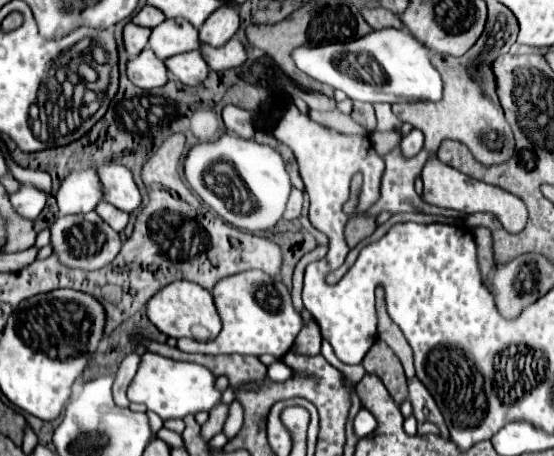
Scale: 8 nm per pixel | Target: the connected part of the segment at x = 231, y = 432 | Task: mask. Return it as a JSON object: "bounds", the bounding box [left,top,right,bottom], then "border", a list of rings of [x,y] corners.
{"bounds":[224,401,244,437],"border":[[[234,401],[234,403],[230,403],[230,415],[224,425],[226,437],[234,437],[242,429],[242,423],[244,423],[244,409],[238,401]]]}

